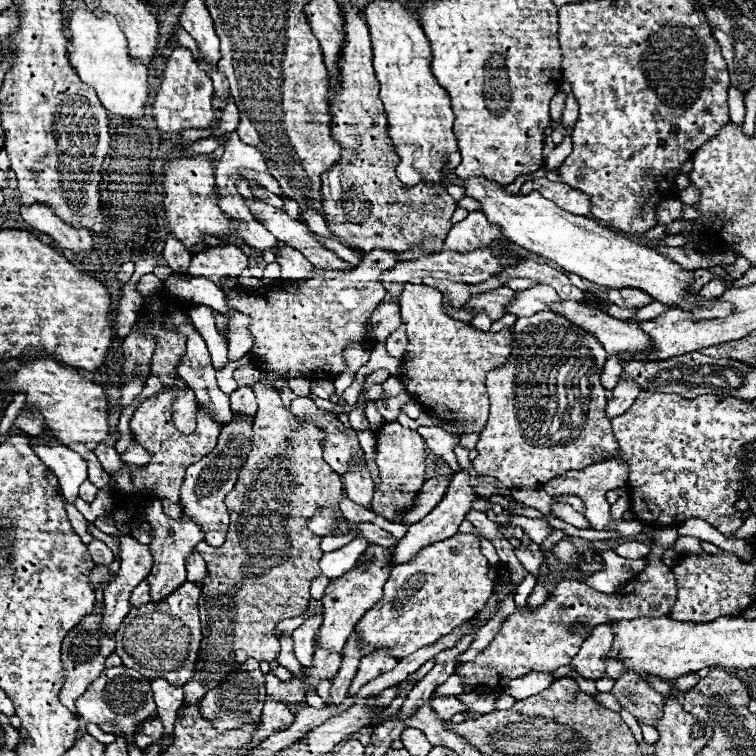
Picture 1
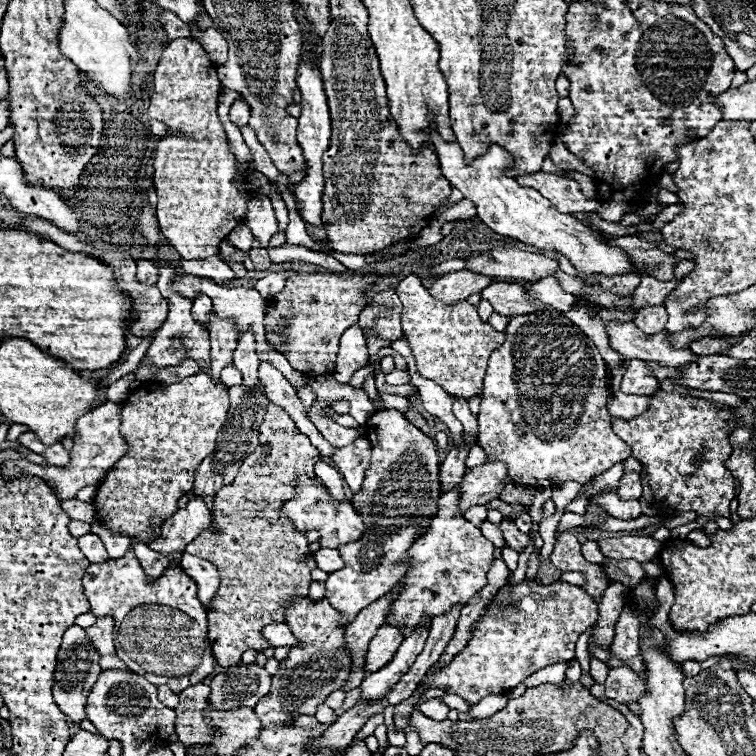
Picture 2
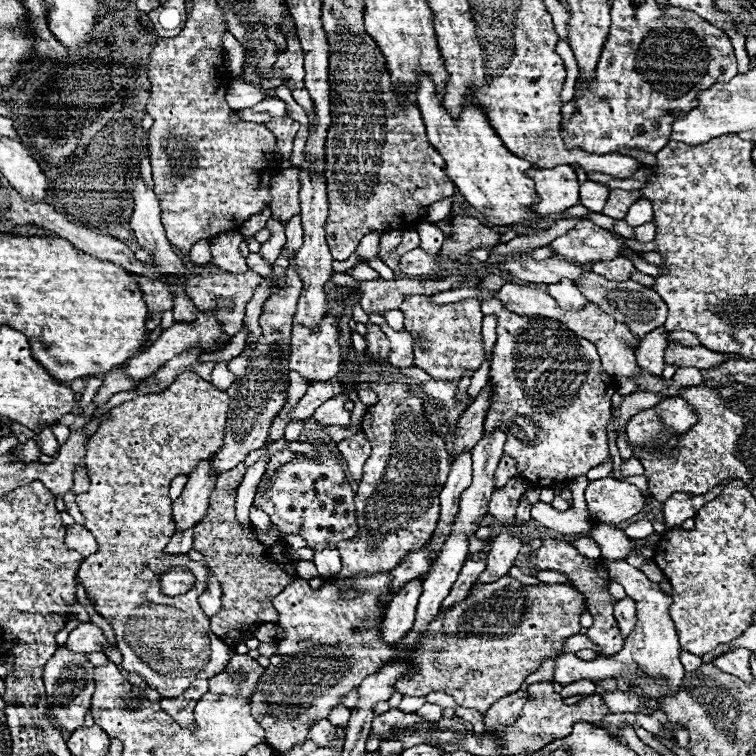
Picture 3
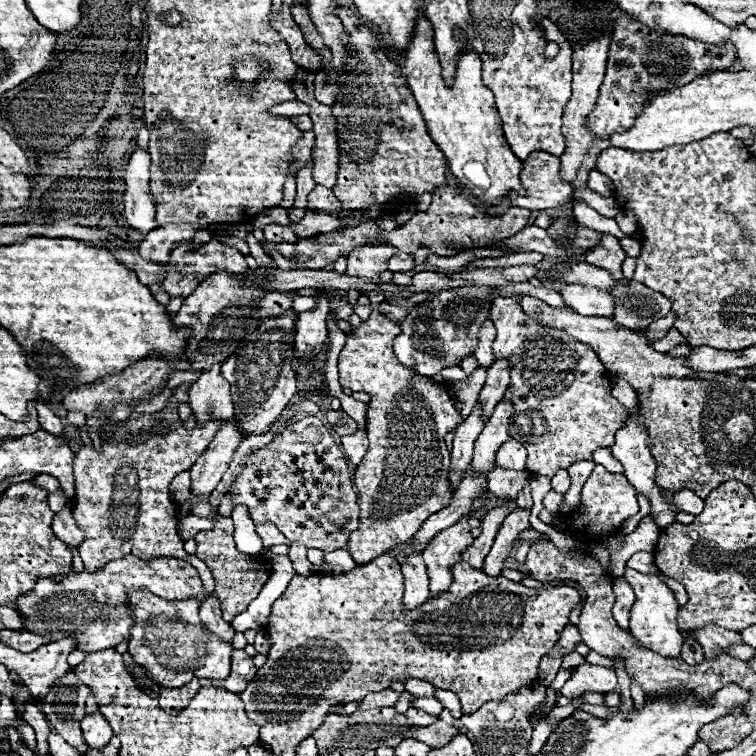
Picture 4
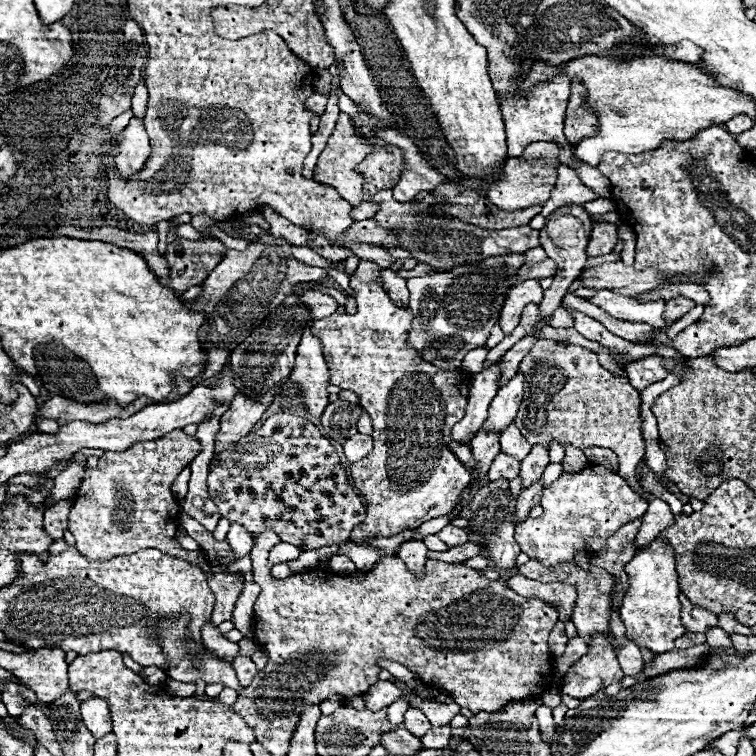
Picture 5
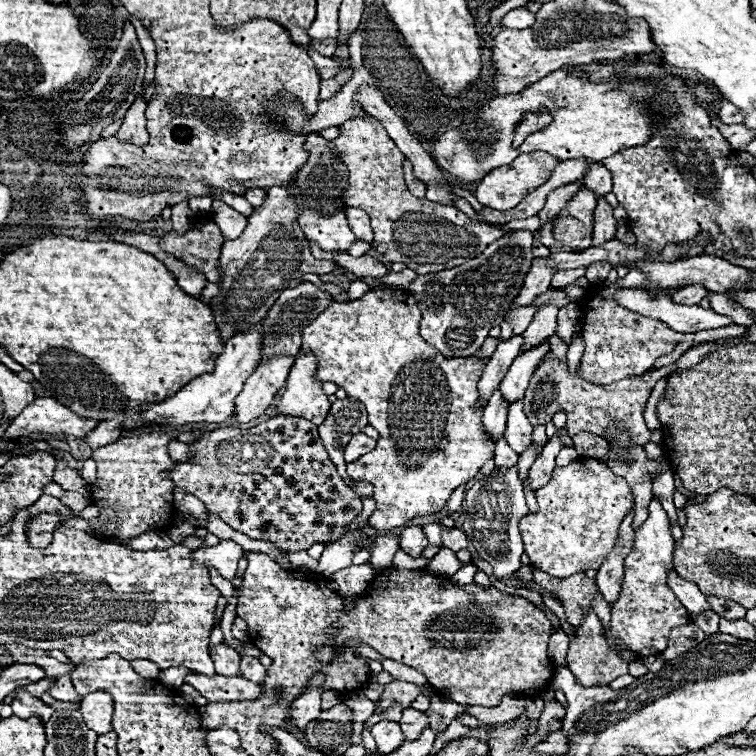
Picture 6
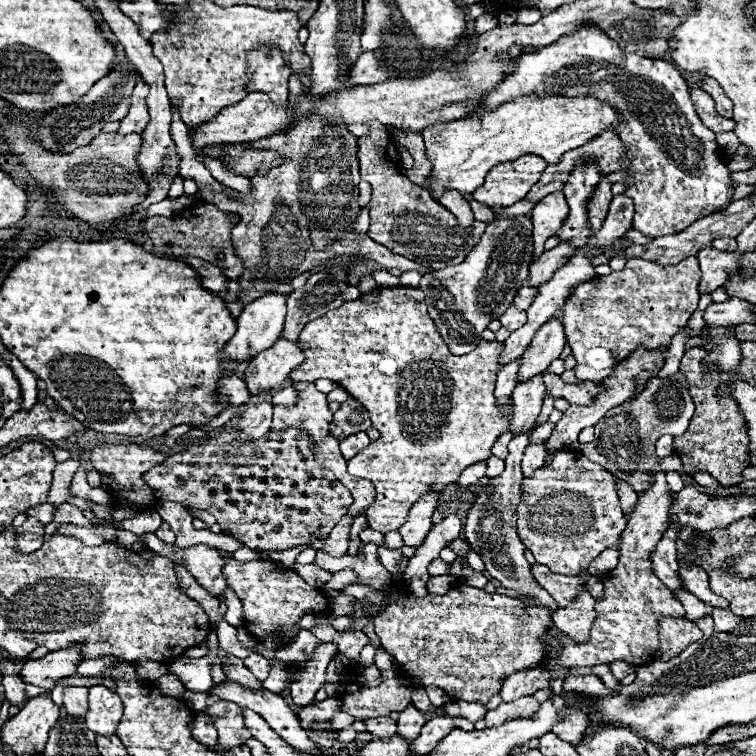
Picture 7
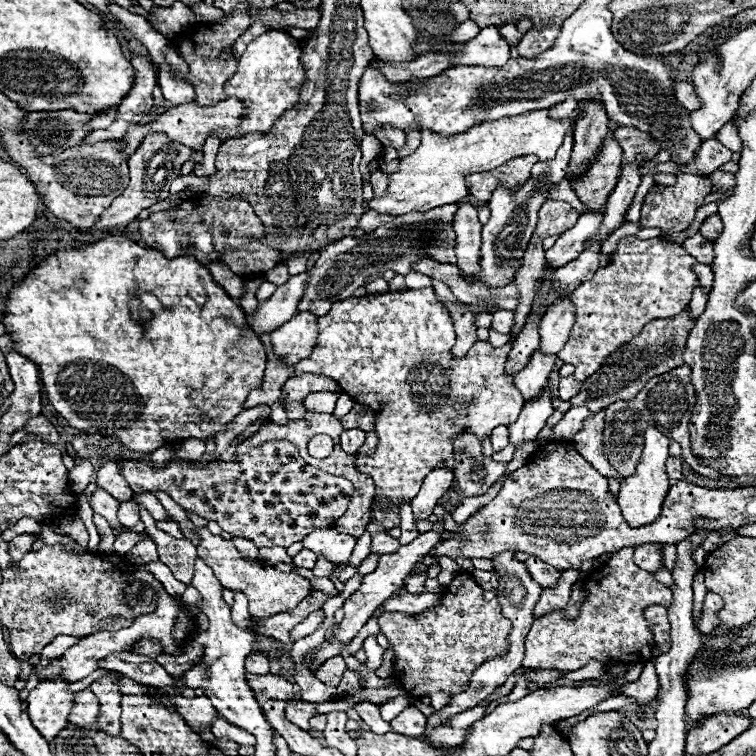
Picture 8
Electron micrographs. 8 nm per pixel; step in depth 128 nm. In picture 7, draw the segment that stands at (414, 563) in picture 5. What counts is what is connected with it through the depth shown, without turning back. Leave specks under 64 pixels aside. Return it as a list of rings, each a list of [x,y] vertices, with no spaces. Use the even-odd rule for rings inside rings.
[[[430,490],[430,492],[426,492],[426,496],[422,496],[422,498],[410,508],[408,518],[406,518],[406,524],[400,528],[400,534],[402,534],[406,546],[418,548],[418,546],[424,542],[426,534],[428,534],[430,528],[432,528],[430,516],[432,516],[432,512],[436,510],[438,500],[440,500],[440,492]]]

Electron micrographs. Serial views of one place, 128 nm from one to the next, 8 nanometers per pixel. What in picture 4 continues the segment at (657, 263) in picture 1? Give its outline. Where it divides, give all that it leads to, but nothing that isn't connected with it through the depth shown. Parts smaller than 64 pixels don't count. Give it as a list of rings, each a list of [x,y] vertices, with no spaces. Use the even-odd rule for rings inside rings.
[[[418,14],[414,36],[406,50],[404,74],[424,114],[430,136],[444,152],[452,174],[460,178],[472,190],[472,194],[476,194],[486,206],[498,206],[510,190],[524,194],[524,188],[520,186],[522,162],[512,154],[504,138],[500,114],[494,106],[494,94],[482,82],[480,56],[472,50],[462,52],[456,60],[454,82],[448,88],[444,84],[438,54],[434,50],[432,24],[422,14]]]

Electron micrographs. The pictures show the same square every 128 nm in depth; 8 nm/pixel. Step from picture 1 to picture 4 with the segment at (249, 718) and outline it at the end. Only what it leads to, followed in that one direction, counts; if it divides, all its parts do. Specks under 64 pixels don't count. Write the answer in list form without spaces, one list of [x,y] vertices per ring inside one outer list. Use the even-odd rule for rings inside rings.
[[[234,650],[232,654],[232,672],[226,680],[210,680],[207,678],[199,678],[202,686],[222,686],[234,694],[244,692],[244,688],[248,686],[248,682],[254,678],[256,674],[256,666],[252,662],[252,656],[248,656],[244,650]]]

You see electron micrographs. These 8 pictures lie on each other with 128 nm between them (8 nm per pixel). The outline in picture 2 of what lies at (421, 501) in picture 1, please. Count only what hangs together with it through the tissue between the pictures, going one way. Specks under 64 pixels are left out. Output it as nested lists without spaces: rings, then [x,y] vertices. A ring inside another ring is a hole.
[[[464,442],[462,446],[452,446],[448,456],[444,458],[442,466],[440,466],[440,482],[442,482],[442,492],[454,488],[456,484],[460,484],[464,472],[466,472],[466,466],[464,466],[464,460],[466,460],[466,454],[470,452],[470,446],[474,446],[474,442]]]

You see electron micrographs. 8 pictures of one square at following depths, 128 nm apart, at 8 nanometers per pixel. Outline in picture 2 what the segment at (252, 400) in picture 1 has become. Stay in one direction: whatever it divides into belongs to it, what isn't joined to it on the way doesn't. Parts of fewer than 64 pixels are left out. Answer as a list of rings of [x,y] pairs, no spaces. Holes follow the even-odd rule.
[[[248,330],[238,340],[238,348],[234,350],[234,366],[242,372],[246,386],[258,384],[258,354],[256,354],[256,340],[254,332]]]

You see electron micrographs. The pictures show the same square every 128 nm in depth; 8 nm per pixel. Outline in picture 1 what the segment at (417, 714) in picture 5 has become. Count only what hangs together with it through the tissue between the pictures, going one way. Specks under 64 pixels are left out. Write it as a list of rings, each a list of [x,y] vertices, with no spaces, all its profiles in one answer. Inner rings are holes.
[[[432,696],[430,704],[434,714],[442,720],[450,720],[454,714],[466,712],[466,706],[462,706],[454,696]]]

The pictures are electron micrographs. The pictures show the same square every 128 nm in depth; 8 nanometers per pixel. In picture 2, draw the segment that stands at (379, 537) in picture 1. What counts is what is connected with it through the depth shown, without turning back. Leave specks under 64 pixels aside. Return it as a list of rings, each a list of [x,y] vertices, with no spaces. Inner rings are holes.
[[[298,474],[294,492],[294,498],[290,502],[284,502],[280,514],[288,518],[298,532],[306,534],[310,544],[320,544],[322,548],[338,548],[340,544],[354,542],[364,534],[364,522],[354,512],[352,504],[332,498],[330,492],[316,482],[316,478],[310,478],[308,474]]]

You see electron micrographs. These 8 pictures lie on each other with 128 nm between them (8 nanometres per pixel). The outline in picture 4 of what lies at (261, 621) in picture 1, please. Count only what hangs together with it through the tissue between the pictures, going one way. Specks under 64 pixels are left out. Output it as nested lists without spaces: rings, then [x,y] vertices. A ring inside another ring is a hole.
[[[218,518],[218,522],[214,524],[212,530],[200,530],[194,540],[198,544],[198,550],[196,550],[196,556],[200,560],[206,562],[206,566],[212,570],[212,576],[214,576],[214,596],[220,600],[220,606],[222,606],[222,618],[226,622],[232,622],[232,618],[240,612],[244,612],[248,608],[248,604],[258,596],[258,592],[262,590],[262,584],[266,584],[266,580],[270,578],[272,570],[270,566],[266,564],[264,556],[260,558],[262,566],[256,568],[250,566],[250,556],[242,554],[236,550],[234,546],[234,540],[232,540],[232,534],[234,534],[234,526],[232,526],[232,520],[230,518]]]

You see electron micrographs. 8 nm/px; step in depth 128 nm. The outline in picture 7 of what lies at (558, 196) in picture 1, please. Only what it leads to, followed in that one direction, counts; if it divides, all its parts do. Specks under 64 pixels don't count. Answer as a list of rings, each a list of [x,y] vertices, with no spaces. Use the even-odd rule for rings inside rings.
[[[524,155],[516,162],[500,164],[488,172],[486,182],[472,196],[474,200],[484,202],[492,208],[512,206],[518,200],[526,198],[528,190],[538,182],[546,166],[548,164],[536,155]]]

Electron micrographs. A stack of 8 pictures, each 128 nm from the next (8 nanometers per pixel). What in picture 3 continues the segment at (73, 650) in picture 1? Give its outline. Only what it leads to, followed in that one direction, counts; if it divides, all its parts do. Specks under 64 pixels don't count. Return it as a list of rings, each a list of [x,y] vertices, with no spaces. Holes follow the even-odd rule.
[[[58,648],[56,654],[44,666],[44,686],[46,686],[46,698],[50,702],[52,720],[66,734],[78,730],[84,724],[84,716],[90,708],[90,698],[94,692],[94,666],[86,660],[86,654]]]

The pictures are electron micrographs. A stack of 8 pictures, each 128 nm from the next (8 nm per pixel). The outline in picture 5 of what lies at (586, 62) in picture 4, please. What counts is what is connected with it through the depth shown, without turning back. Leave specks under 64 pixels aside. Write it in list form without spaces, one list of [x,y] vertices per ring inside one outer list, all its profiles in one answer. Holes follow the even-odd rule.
[[[572,82],[572,94],[568,100],[566,110],[566,128],[564,134],[570,142],[580,142],[586,136],[592,136],[596,132],[596,118],[590,114],[590,106],[584,102],[586,90],[580,82]],[[560,166],[558,168],[558,182],[554,184],[554,190],[550,192],[548,202],[544,202],[542,216],[550,216],[560,206],[586,204],[586,202],[592,202],[596,198],[598,196],[580,182],[580,178],[576,176],[576,172],[572,168]]]

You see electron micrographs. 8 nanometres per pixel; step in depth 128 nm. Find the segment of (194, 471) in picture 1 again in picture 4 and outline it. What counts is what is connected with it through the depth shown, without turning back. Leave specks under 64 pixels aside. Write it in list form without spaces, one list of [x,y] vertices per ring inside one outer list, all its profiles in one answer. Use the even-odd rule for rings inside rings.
[[[288,308],[282,316],[262,320],[260,326],[242,340],[242,346],[222,364],[222,374],[232,386],[236,422],[246,436],[268,432],[272,422],[278,420],[280,412],[296,394],[296,374],[292,370],[296,318],[298,312]]]

